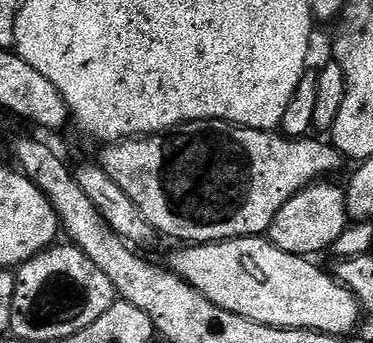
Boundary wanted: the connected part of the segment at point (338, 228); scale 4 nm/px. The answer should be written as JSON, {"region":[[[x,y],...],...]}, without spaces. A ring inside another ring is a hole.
{"region":[[[314,183],[299,191],[275,215],[267,234],[269,241],[279,251],[287,251],[296,257],[312,258],[313,253],[332,250],[333,244],[347,228],[345,215],[345,191],[340,184]]]}

